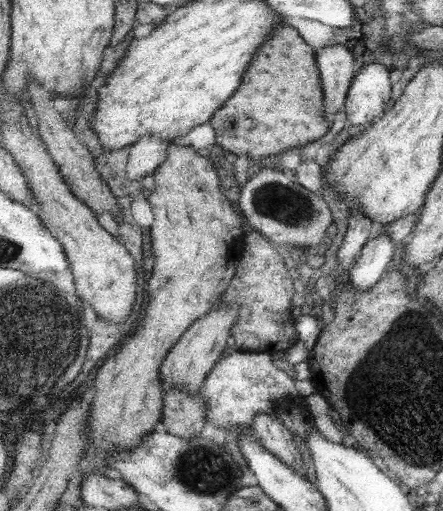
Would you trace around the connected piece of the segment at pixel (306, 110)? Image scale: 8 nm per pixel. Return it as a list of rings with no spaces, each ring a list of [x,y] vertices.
[[[281,22],[261,48],[245,74],[243,86],[211,118],[217,129],[215,144],[239,157],[245,154],[255,160],[280,155],[291,148],[301,151],[301,146],[326,140],[332,122],[325,117],[324,82],[313,47],[296,27]]]

